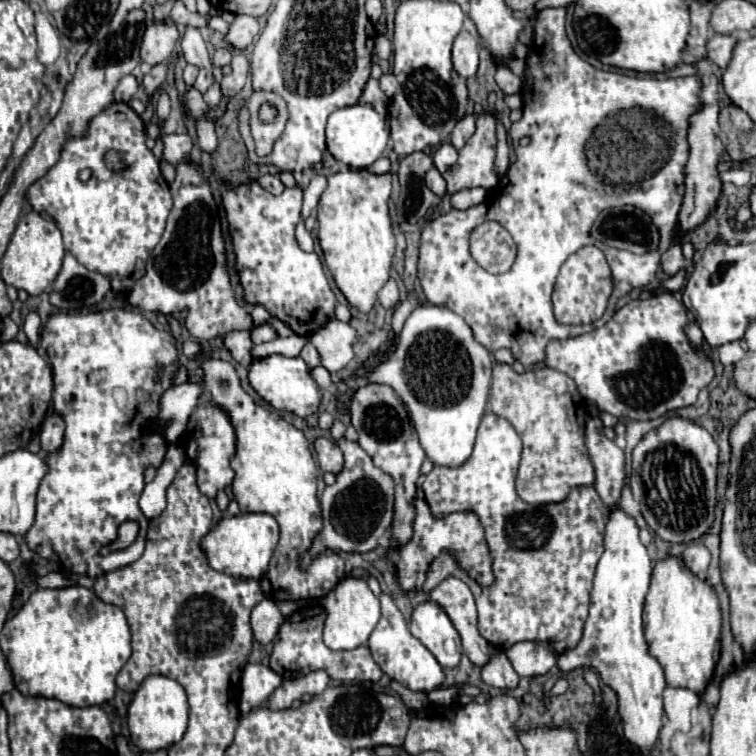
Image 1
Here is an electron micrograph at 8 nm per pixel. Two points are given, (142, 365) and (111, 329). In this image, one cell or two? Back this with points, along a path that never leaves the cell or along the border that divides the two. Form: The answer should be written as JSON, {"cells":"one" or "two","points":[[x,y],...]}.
{"cells":"one","points":[[126,345]]}

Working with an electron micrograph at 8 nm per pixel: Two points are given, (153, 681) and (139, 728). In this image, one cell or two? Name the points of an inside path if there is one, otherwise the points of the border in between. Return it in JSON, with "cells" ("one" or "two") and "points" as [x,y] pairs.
{"cells":"one","points":[[143,728]]}

